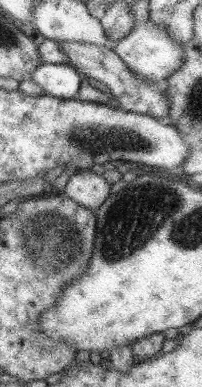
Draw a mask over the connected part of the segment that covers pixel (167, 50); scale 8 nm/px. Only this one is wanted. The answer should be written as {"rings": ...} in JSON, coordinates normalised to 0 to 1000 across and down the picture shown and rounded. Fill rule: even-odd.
{"rings":[[[733,52],[673,57],[614,98],[569,109],[554,129],[678,202],[777,217],[812,212],[896,176],[901,140],[911,140],[901,111],[851,106],[842,90],[812,80],[812,70],[792,70],[782,59],[752,59]]]}

